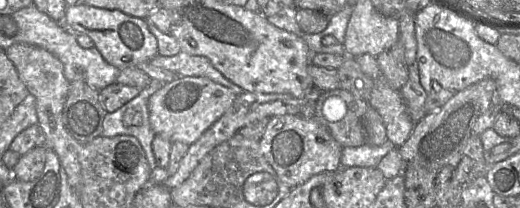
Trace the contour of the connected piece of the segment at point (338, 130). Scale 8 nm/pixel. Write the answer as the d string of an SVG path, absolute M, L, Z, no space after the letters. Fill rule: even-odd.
M342 88L322 92L315 102L313 118L324 125L331 136L343 148L360 147L366 143L363 128L363 116L368 109L368 103ZM329 97L340 98L346 106L346 114L339 120L329 122L322 113L323 104Z

